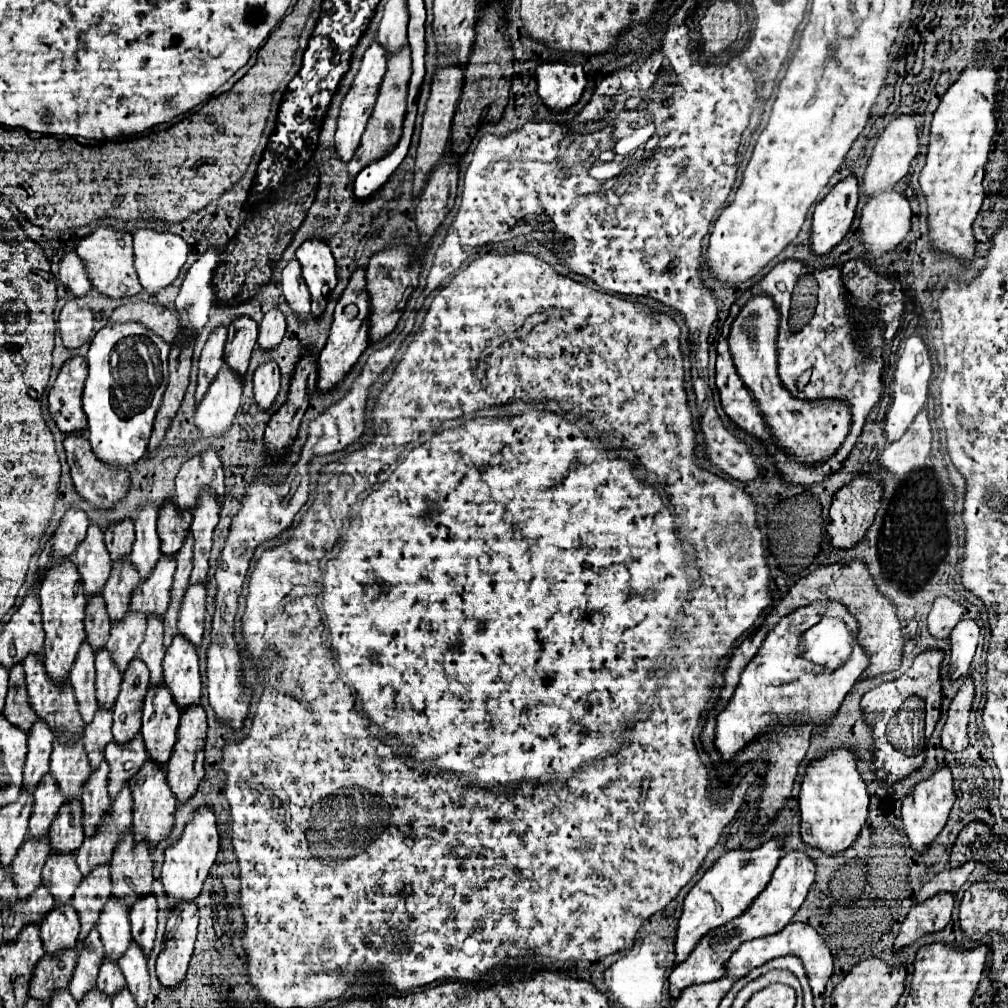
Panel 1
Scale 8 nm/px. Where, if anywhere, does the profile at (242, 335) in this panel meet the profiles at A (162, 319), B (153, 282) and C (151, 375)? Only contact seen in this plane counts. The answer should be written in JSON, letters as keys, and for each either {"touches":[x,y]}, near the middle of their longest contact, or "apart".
{"A":"apart","B":"apart","C":"apart"}

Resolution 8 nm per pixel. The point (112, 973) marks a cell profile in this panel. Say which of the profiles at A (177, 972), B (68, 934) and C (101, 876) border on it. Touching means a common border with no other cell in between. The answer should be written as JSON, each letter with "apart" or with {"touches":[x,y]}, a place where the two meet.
{"A":"apart","B":"apart","C":"apart"}

